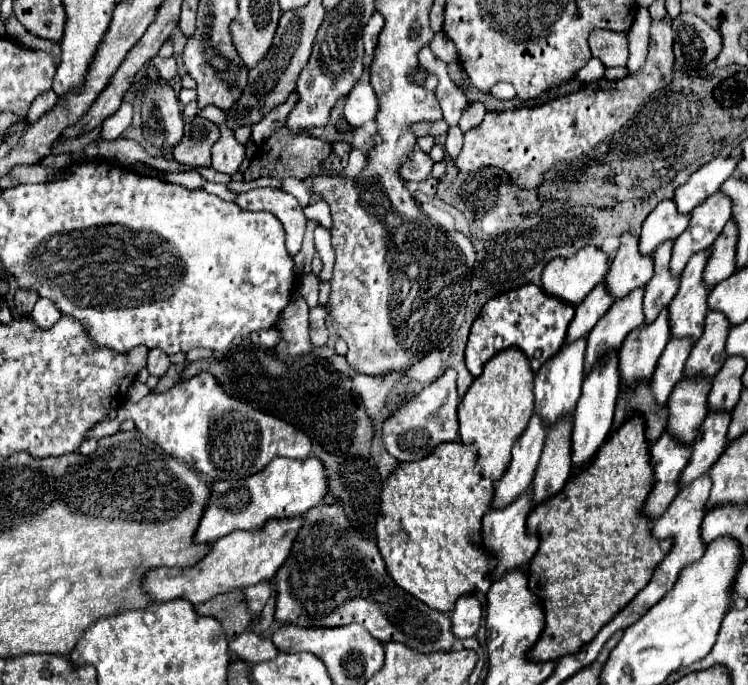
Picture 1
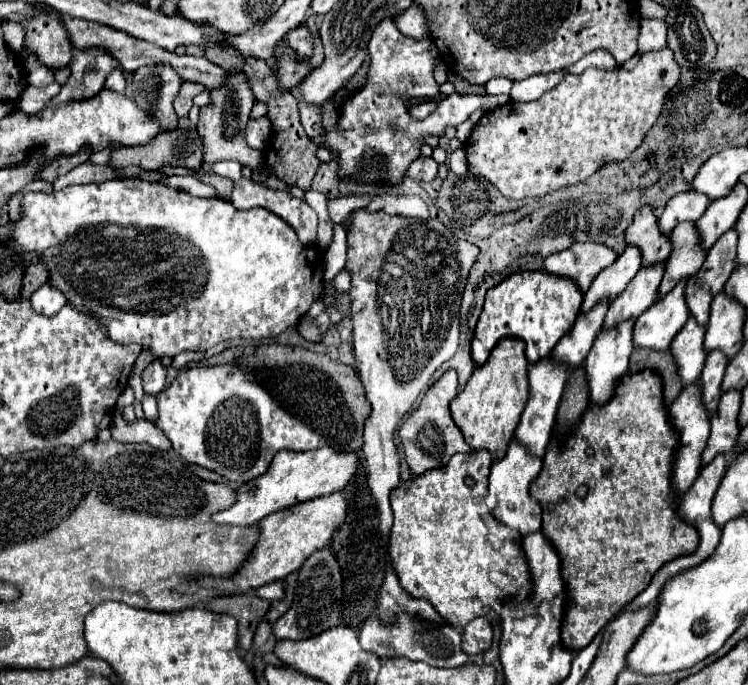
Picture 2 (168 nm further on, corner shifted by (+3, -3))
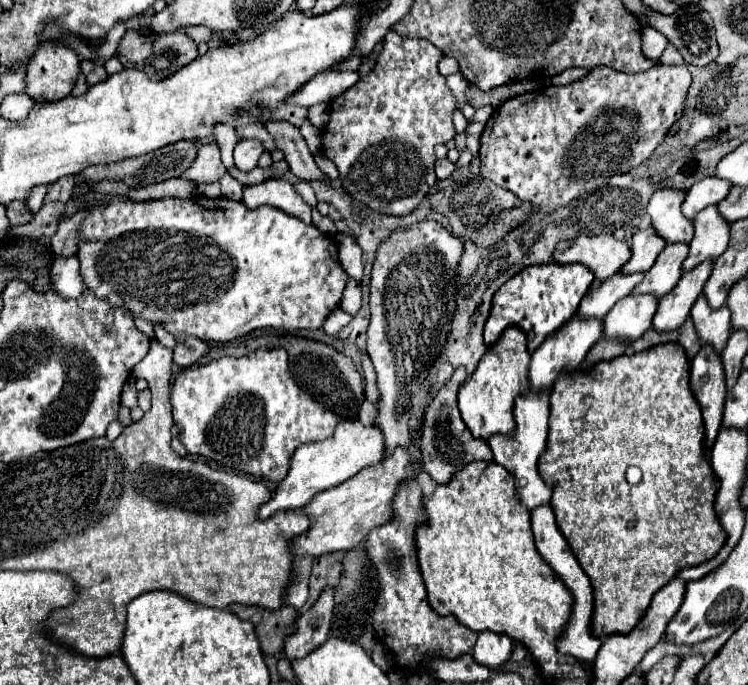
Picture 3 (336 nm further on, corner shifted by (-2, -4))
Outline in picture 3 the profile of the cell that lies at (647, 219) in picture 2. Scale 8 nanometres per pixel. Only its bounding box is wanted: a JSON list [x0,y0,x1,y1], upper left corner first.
[648,188,694,244]

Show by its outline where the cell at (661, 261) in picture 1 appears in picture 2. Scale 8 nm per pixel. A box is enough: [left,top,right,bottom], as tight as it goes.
[657,223,705,299]

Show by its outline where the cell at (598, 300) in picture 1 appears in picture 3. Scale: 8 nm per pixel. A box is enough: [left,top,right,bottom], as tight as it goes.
[622,226,666,274]

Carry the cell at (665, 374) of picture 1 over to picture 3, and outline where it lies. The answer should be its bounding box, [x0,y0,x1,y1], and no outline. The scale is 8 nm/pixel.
[690,296,732,352]

